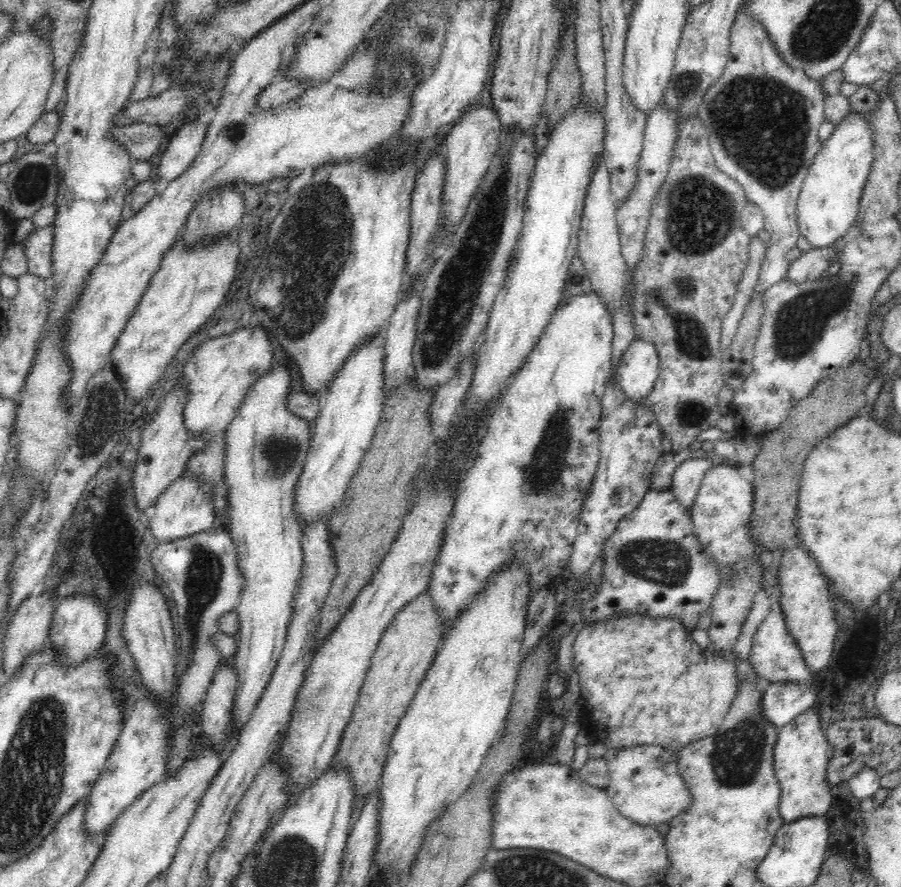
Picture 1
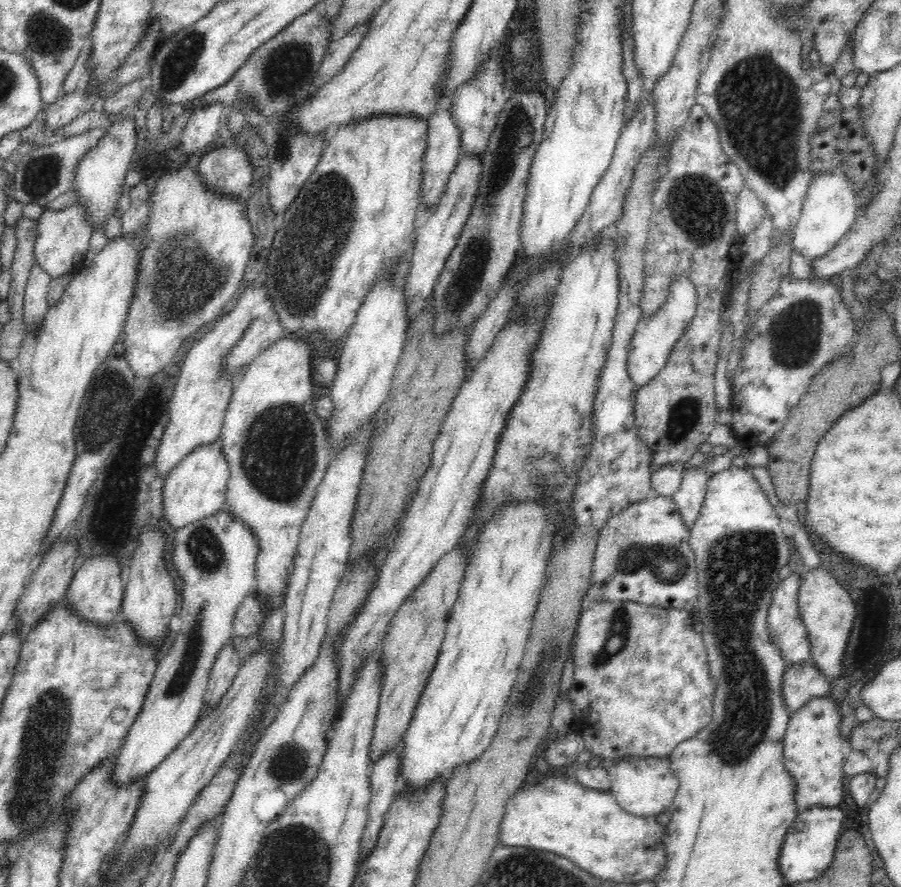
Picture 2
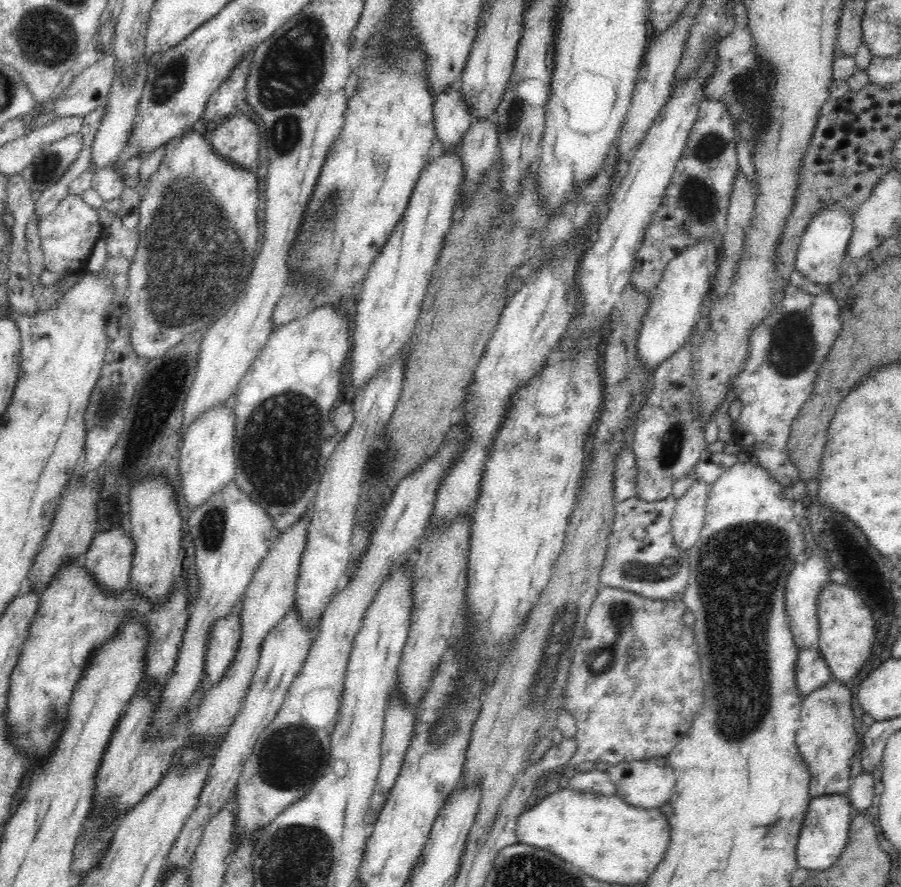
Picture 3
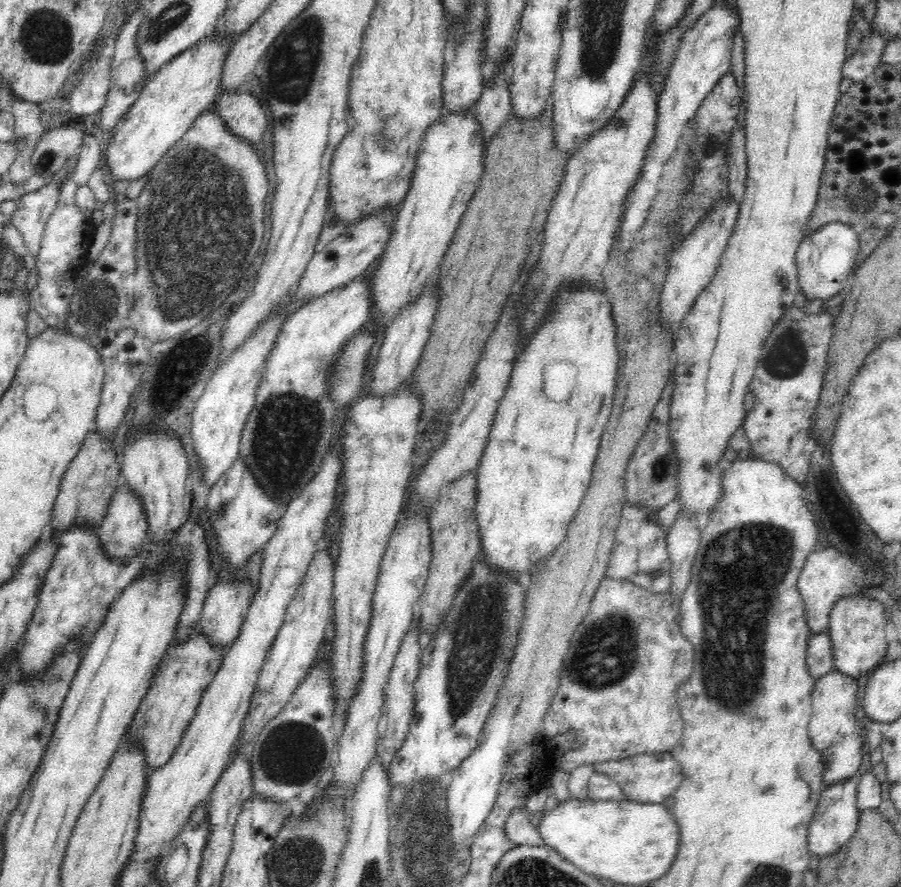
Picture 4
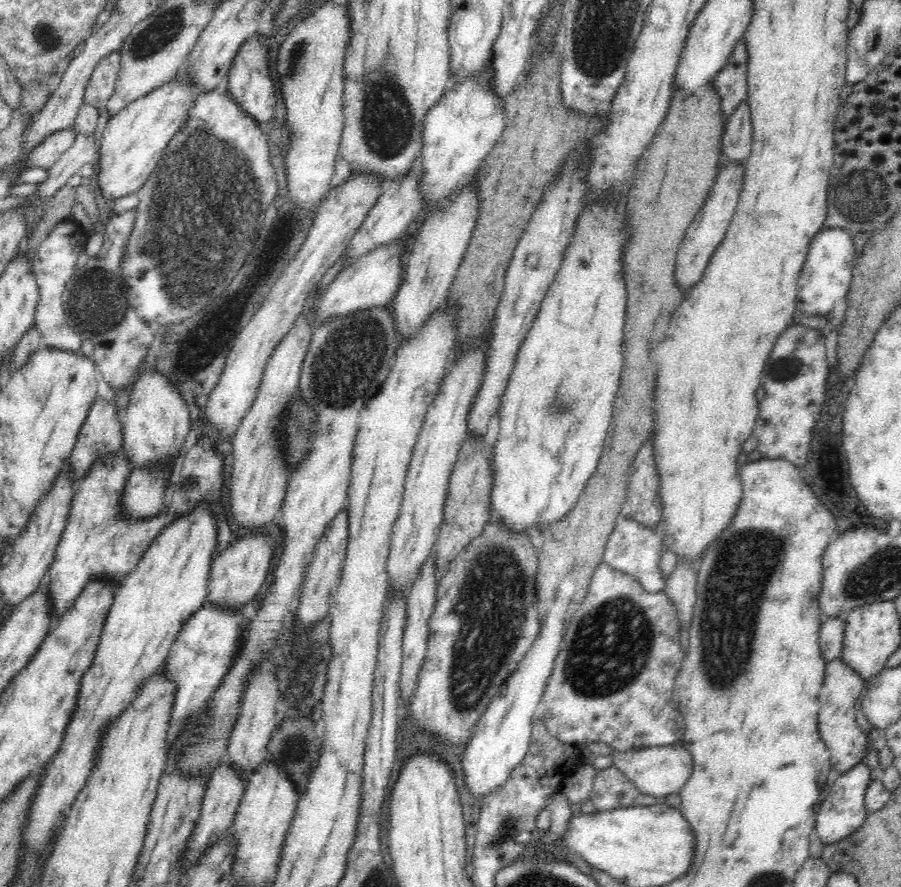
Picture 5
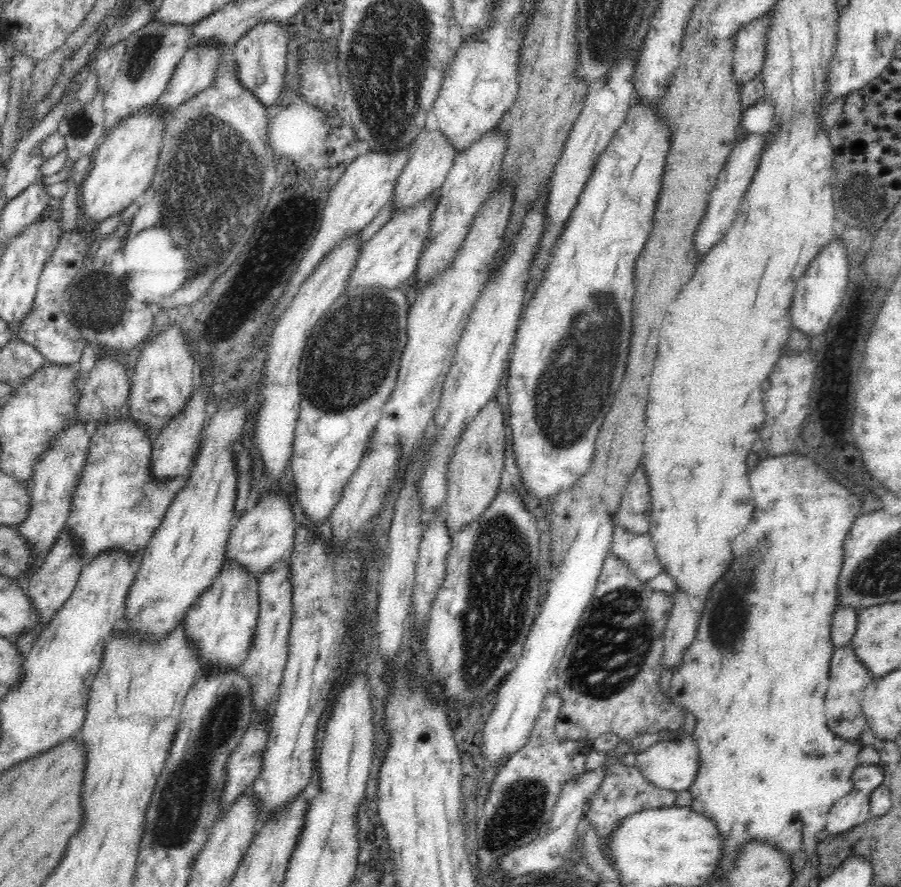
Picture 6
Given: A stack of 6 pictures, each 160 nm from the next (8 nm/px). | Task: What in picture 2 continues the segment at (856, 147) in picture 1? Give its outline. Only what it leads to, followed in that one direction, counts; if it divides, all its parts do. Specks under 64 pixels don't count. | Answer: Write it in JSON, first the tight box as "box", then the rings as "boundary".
{"box":[792,170,857,260],"boundary":[[[839,170],[816,174],[807,188],[801,215],[792,234],[793,249],[796,249],[808,260],[824,256],[852,228],[857,210],[857,193],[847,174]]]}

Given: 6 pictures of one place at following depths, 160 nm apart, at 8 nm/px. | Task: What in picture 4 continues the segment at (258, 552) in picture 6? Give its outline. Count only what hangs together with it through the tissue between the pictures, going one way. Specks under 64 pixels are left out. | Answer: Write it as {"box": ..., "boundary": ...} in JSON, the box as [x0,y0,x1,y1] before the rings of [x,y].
{"box":[198,578,254,651],"boundary":[[[230,578],[230,580],[211,583],[198,622],[198,628],[206,635],[210,645],[218,646],[224,651],[228,650],[240,632],[252,598],[254,598],[254,590],[246,580]]]}

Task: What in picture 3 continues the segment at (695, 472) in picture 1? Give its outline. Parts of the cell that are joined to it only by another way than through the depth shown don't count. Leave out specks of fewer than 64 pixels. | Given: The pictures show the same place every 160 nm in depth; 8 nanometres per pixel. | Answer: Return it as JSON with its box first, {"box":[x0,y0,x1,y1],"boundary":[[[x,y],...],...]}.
{"box":[670,478,709,550],"boundary":[[[693,478],[688,490],[677,499],[670,535],[673,536],[674,544],[684,550],[692,548],[699,538],[706,517],[705,507],[709,496],[707,485]]]}

